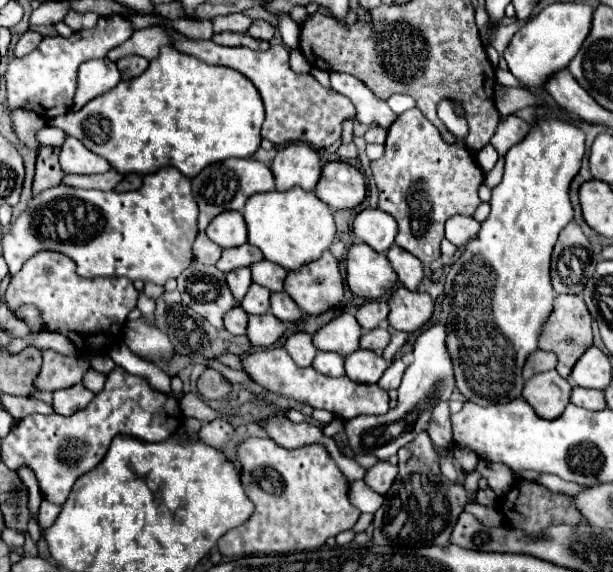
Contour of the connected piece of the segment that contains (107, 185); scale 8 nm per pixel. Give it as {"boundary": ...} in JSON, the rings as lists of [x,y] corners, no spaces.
{"boundary":[[[114,168],[94,176],[74,176],[74,174],[64,176],[64,184],[70,184],[74,188],[96,188],[96,190],[114,190],[114,186],[120,180],[122,180],[122,174],[116,172]]]}

